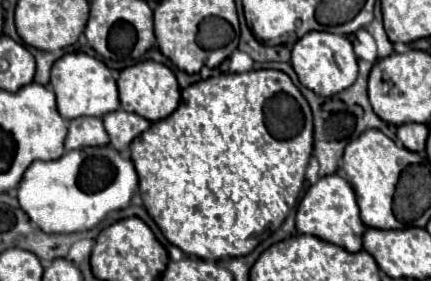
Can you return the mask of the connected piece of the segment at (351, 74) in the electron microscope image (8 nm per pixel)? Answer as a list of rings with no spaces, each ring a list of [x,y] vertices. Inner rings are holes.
[[[307,32],[297,40],[291,50],[291,66],[297,72],[299,82],[321,98],[335,96],[357,80],[357,56],[353,52],[353,44],[345,36],[331,32]]]

